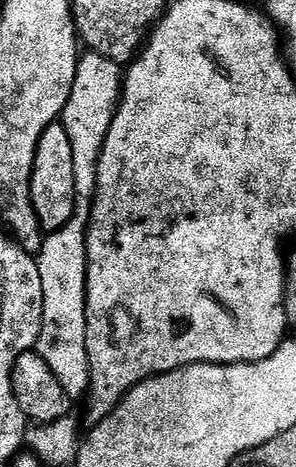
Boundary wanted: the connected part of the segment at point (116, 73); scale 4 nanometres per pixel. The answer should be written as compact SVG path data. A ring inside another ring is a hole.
M86 51L78 59L75 70L75 82L71 86L71 98L67 98L67 106L59 117L59 123L67 130L67 138L71 138L71 155L75 161L75 210L67 222L59 230L48 233L39 245L35 259L39 266L39 278L43 278L43 318L41 333L37 339L36 352L51 366L51 374L59 378L59 386L63 386L66 397L70 401L86 395L89 390L89 359L87 358L87 322L85 321L85 303L87 302L87 246L85 234L89 227L89 211L93 209L93 196L97 193L97 163L103 142L107 138L107 130L111 130L113 115L117 113L117 104L121 101L123 83L122 65L108 60L98 52Z

